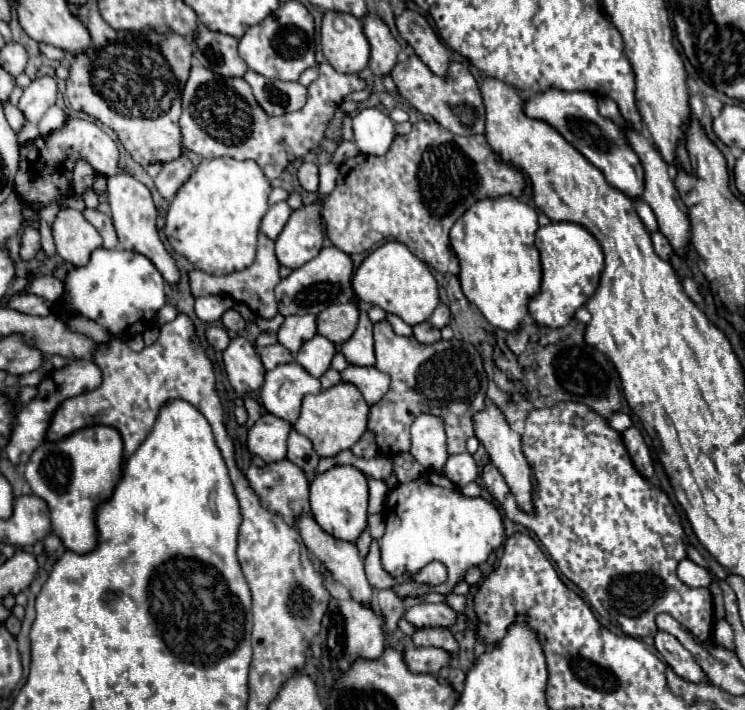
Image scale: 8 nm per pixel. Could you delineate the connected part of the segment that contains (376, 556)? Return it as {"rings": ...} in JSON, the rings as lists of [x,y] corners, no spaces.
{"rings":[[[372,542],[370,552],[368,552],[366,560],[364,560],[364,566],[366,566],[366,576],[368,576],[368,580],[370,580],[370,584],[374,588],[384,590],[384,588],[392,588],[398,582],[396,578],[388,576],[388,572],[384,572],[384,568],[380,564],[380,548],[378,548],[376,542]]]}

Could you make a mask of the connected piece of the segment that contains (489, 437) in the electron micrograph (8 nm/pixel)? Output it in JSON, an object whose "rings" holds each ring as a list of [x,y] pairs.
{"rings":[[[486,404],[484,412],[476,414],[476,438],[482,442],[482,446],[486,448],[486,452],[490,454],[492,464],[498,468],[498,472],[502,474],[502,478],[506,480],[508,488],[512,490],[516,504],[520,510],[532,514],[534,512],[534,502],[532,502],[532,470],[530,464],[522,452],[522,440],[518,432],[512,432],[512,428],[508,424],[504,424],[504,416],[500,416],[500,410],[494,404]]]}

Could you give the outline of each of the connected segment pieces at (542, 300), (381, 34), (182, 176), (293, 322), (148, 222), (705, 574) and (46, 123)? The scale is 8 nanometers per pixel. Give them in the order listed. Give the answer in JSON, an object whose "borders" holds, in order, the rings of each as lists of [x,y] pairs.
{"borders":[[[[552,222],[536,232],[536,246],[542,258],[542,288],[530,300],[530,316],[544,326],[560,328],[574,318],[574,312],[596,292],[604,270],[604,254],[600,242],[580,224]]],[[[368,14],[364,18],[364,34],[370,42],[370,70],[384,78],[392,72],[392,68],[396,66],[398,60],[398,52],[400,52],[400,44],[396,42],[396,38],[392,36],[392,32],[388,30],[388,26],[374,14]]],[[[186,156],[166,162],[162,172],[156,176],[156,188],[158,188],[160,196],[166,200],[172,200],[176,196],[176,192],[180,190],[180,186],[192,176],[192,172],[194,172],[194,166]]],[[[306,314],[306,316],[288,316],[280,330],[278,330],[278,342],[288,348],[292,354],[300,350],[304,342],[308,342],[316,334],[316,316]]],[[[116,174],[116,176],[108,178],[108,202],[112,208],[112,220],[114,220],[114,228],[118,232],[120,246],[124,250],[144,254],[160,270],[164,280],[168,284],[176,286],[180,282],[180,270],[178,270],[174,258],[166,252],[162,240],[158,238],[158,230],[156,230],[156,216],[158,214],[156,214],[156,206],[152,202],[150,190],[142,182],[134,180],[128,174]]],[[[682,560],[680,566],[678,566],[678,576],[684,584],[690,584],[690,582],[712,582],[716,580],[708,570],[700,568],[698,564],[694,564],[692,560]]],[[[54,104],[54,106],[50,106],[48,112],[40,118],[40,122],[38,122],[38,130],[40,130],[42,136],[46,136],[48,132],[60,128],[60,124],[64,124],[64,120],[66,120],[66,112],[60,110],[60,108]]]]}

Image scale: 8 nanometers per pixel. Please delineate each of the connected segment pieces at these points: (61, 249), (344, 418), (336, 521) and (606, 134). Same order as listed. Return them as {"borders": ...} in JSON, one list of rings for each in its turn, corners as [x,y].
{"borders":[[[[66,208],[60,210],[54,226],[52,226],[56,252],[62,256],[62,260],[70,262],[72,266],[86,266],[90,260],[90,254],[102,246],[102,236],[98,230],[84,220],[82,212]]],[[[338,382],[336,386],[322,390],[318,394],[308,394],[302,400],[302,412],[294,428],[308,436],[320,456],[334,456],[342,450],[352,448],[360,436],[366,432],[368,422],[368,404],[362,398],[360,390],[350,382]]],[[[334,466],[322,474],[316,474],[310,482],[310,512],[318,526],[346,542],[356,542],[366,528],[368,518],[368,482],[366,476],[354,466]]],[[[548,88],[544,92],[536,92],[524,102],[524,114],[534,120],[542,120],[558,130],[566,142],[570,142],[586,160],[590,160],[596,168],[602,170],[608,184],[618,188],[630,198],[640,198],[644,190],[644,170],[630,148],[622,128],[618,128],[612,120],[598,114],[598,102],[592,92],[564,92],[558,88]]]]}

